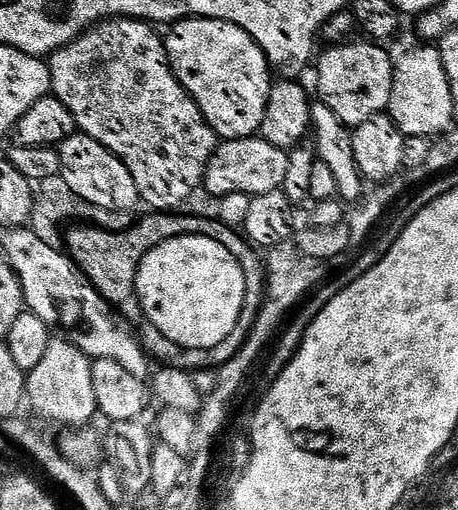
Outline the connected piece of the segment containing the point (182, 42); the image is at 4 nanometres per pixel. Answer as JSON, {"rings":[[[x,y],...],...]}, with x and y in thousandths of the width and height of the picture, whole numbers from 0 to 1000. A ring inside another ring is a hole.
{"rings":[[[391,37],[358,82],[380,149],[424,192],[478,275],[544,273],[570,259],[594,141],[568,88],[533,57],[487,37]]]}

